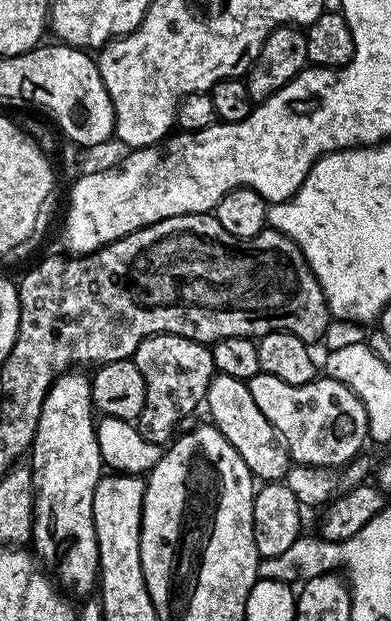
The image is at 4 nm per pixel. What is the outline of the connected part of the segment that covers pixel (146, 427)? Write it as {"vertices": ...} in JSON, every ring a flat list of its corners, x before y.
{"vertices":[[166,332,160,336,145,338,135,351,134,357,137,370,141,370,141,378,145,378,145,406,137,421,138,427,144,436,152,443,160,446,166,445,176,435,179,423,194,410,202,405,207,399,207,388,211,384,212,376,216,375,215,363,210,347,199,344,184,336,174,336]]}

